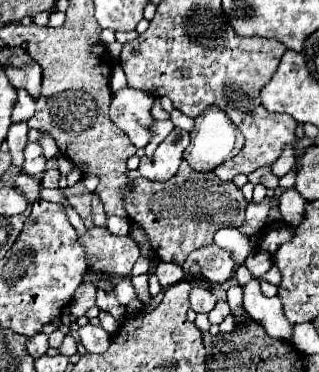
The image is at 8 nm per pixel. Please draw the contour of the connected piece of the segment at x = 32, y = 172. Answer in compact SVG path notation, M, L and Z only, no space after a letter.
M38 142L28 144L26 150L24 150L22 172L28 174L28 176L40 176L44 172L44 164L46 164L46 158L44 158L42 148L38 146Z

